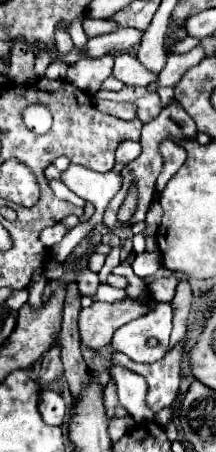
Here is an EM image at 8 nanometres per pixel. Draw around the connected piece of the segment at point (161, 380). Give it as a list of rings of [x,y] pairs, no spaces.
[[[184,340],[178,342],[162,360],[154,364],[138,364],[132,362],[126,354],[114,352],[112,362],[118,366],[124,366],[132,372],[142,374],[148,380],[148,406],[152,406],[154,412],[160,412],[168,408],[176,396],[178,396],[178,386],[182,380],[182,354],[184,354]]]

